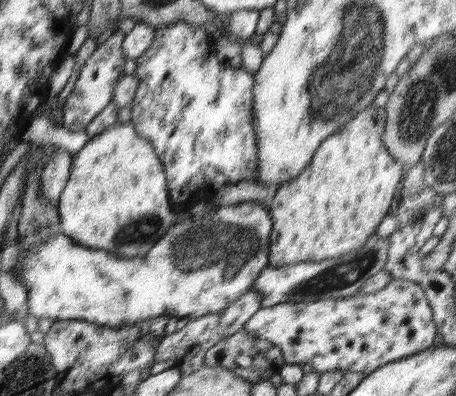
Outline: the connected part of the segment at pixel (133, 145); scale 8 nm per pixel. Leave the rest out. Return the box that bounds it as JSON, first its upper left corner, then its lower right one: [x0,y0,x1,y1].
[56,121,176,258]

